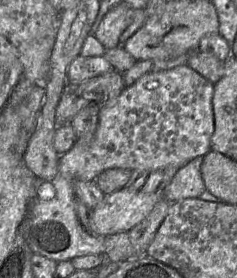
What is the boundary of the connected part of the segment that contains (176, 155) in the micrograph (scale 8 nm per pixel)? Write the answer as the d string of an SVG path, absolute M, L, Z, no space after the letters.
M187 65L171 70L148 73L133 85L126 87L117 99L100 109L99 124L91 141L79 141L60 155L58 173L52 180L36 180L35 197L32 200L23 222L26 242L35 254L56 262L72 260L85 255L105 255L106 236L90 233L80 223L76 213L74 184L77 180L96 181L107 169L123 168L152 172L167 166L183 167L198 156L211 151L211 138L214 133L213 111L214 84Z

